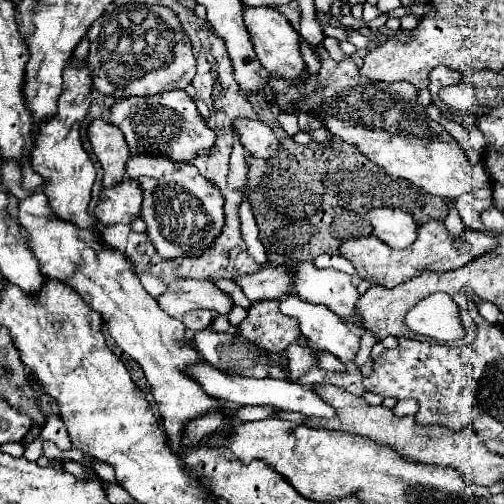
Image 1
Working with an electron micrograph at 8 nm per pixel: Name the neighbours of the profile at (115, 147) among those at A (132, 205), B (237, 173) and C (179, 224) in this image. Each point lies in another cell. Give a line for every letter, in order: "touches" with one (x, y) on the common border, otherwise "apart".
A: touches (116, 185)
B: apart
C: touches (126, 165)

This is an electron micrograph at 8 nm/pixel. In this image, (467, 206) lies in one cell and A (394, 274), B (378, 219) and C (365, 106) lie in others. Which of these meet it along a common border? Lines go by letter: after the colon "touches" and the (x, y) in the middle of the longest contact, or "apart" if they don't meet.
A: touches (475, 229)
B: apart
C: touches (473, 190)

